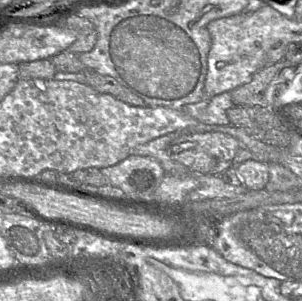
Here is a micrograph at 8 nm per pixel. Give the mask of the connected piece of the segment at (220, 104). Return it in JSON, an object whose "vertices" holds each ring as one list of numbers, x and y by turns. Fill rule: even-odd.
{"vertices":[[224,92,212,98,184,105,181,110,187,115,207,125,229,125,227,110,234,106,230,92]]}

